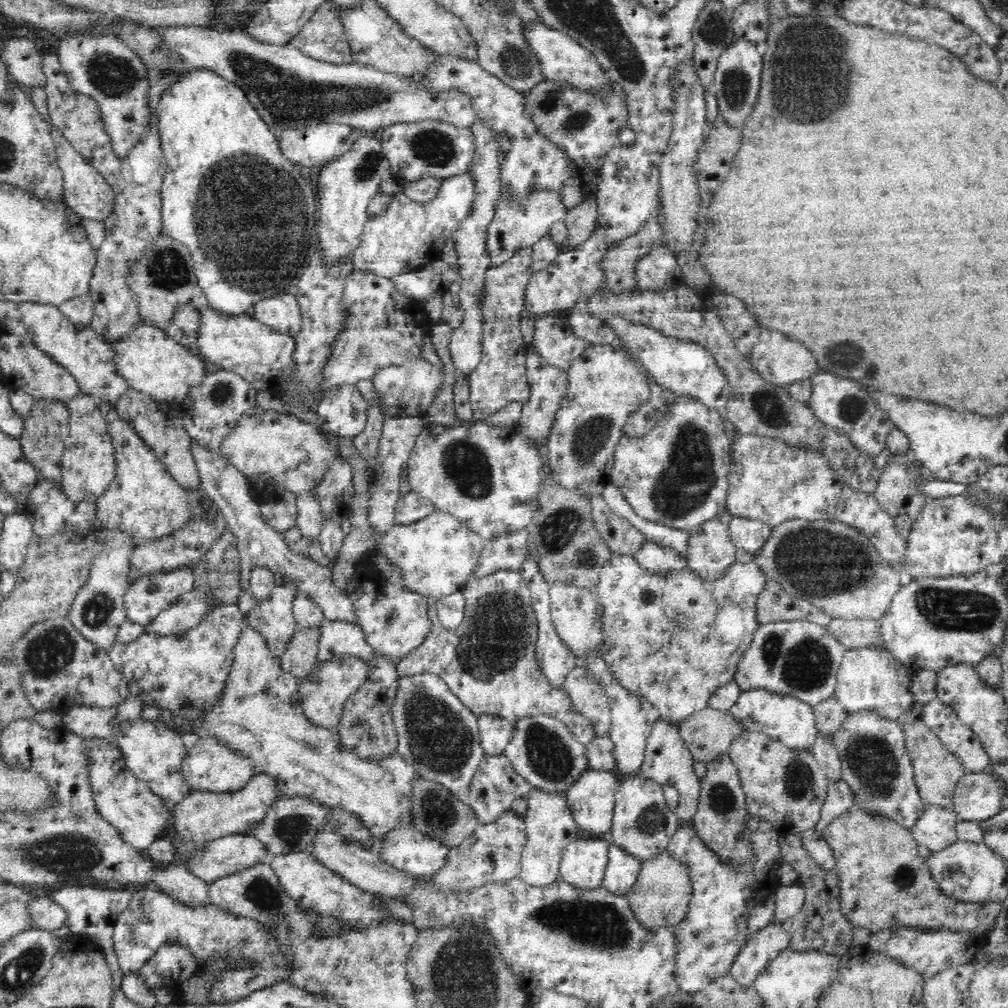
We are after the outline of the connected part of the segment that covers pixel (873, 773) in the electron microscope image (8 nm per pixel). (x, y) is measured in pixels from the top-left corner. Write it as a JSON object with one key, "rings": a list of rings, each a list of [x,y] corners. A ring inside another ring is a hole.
{"rings":[[[872,709],[849,712],[840,728],[832,734],[832,741],[841,760],[841,779],[846,780],[858,792],[859,806],[870,814],[884,812],[888,818],[896,820],[906,829],[912,828],[927,805],[921,798],[916,781],[912,757],[908,754],[902,725],[897,720],[888,719]]]}

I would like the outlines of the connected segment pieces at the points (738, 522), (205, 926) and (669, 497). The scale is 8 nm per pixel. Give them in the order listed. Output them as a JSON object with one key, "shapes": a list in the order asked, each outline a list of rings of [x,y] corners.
{"shapes":[[[[732,517],[727,529],[737,548],[743,548],[754,555],[764,548],[773,532],[773,528],[765,522],[746,517]]],[[[143,889],[134,891],[131,906],[116,920],[114,926],[114,948],[118,955],[121,971],[126,975],[138,973],[146,966],[156,949],[173,937],[183,941],[194,951],[203,965],[216,951],[244,952],[256,960],[255,968],[240,968],[230,972],[216,984],[216,1003],[229,1003],[242,998],[249,992],[288,981],[298,970],[292,948],[278,937],[278,925],[272,921],[261,921],[222,909],[218,904],[185,904],[162,890]]],[[[688,396],[678,399],[680,404],[672,412],[672,418],[655,432],[642,439],[628,440],[623,436],[620,447],[616,450],[615,463],[610,475],[612,482],[620,487],[634,511],[642,518],[675,529],[692,531],[729,512],[727,496],[732,443],[728,441],[730,438],[726,435],[723,426],[724,415],[721,411]]]]}

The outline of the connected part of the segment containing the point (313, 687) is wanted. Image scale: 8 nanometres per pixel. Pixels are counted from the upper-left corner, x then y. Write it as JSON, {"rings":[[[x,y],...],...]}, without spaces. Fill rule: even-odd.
{"rings":[[[350,653],[331,656],[319,662],[313,675],[300,682],[300,699],[303,700],[304,713],[314,723],[329,729],[336,724],[343,704],[350,700],[370,678],[370,663]]]}

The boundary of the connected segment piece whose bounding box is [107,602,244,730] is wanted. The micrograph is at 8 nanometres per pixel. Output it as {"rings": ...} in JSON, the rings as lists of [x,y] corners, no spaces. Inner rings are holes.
{"rings":[[[237,602],[223,603],[210,612],[200,626],[196,626],[188,632],[161,635],[148,631],[128,642],[116,639],[107,648],[107,651],[116,667],[120,669],[120,672],[129,682],[130,692],[140,695],[146,704],[168,707],[168,712],[164,714],[162,720],[173,730],[178,730],[184,723],[199,719],[203,708],[212,704],[219,695],[233,663],[233,648],[243,627],[243,616],[244,613]]]}

